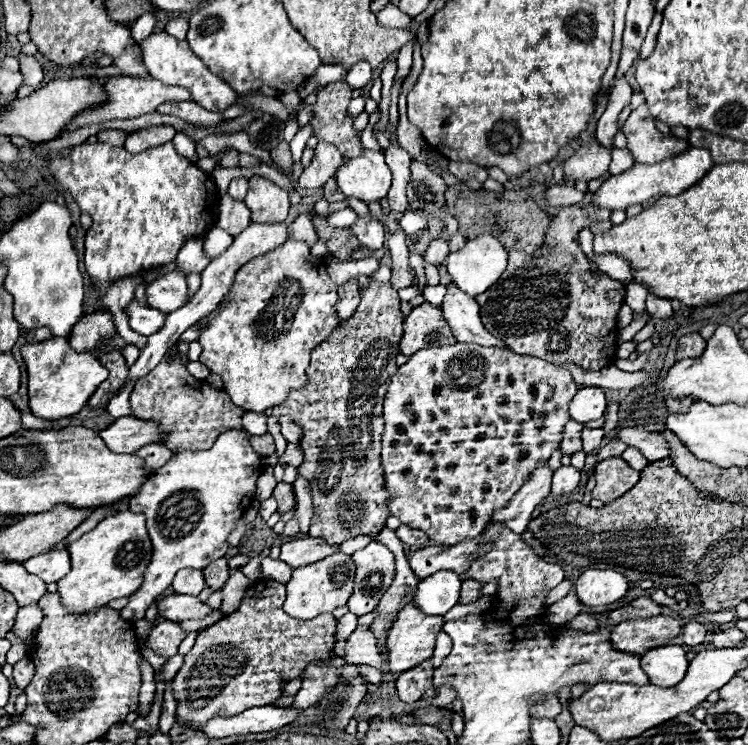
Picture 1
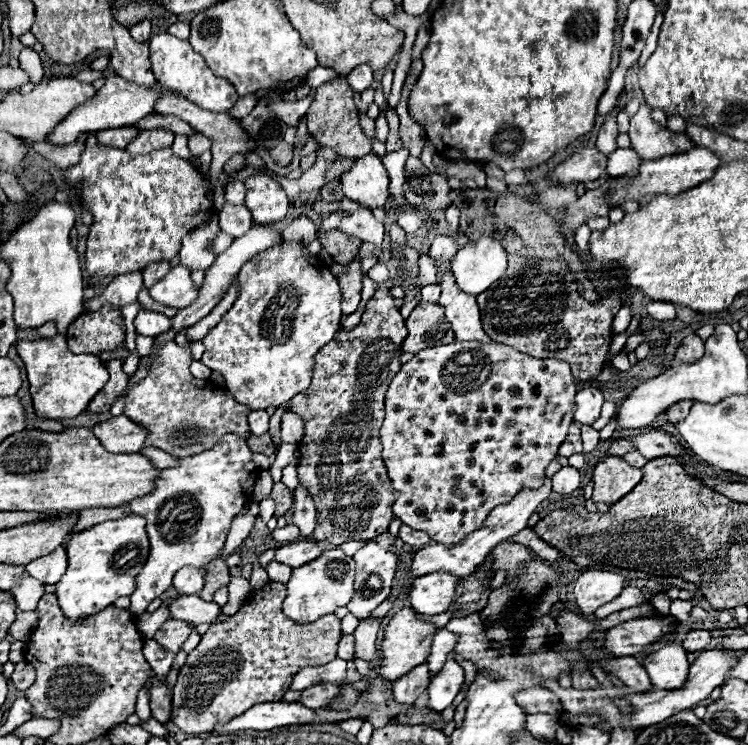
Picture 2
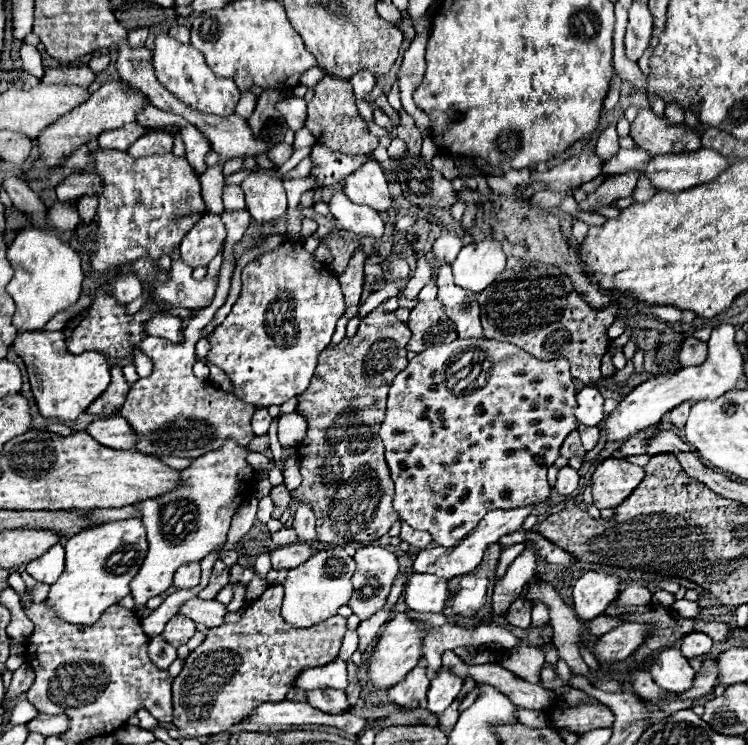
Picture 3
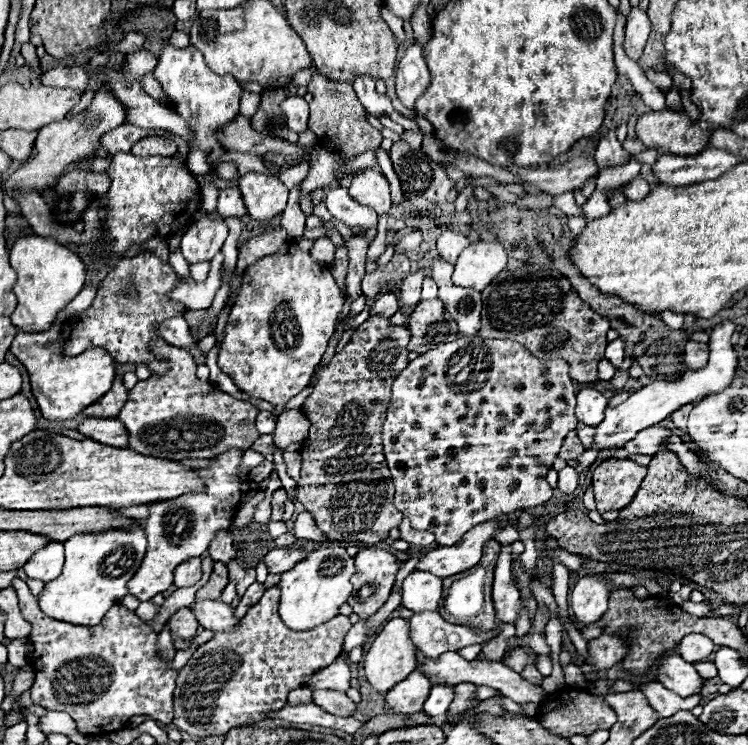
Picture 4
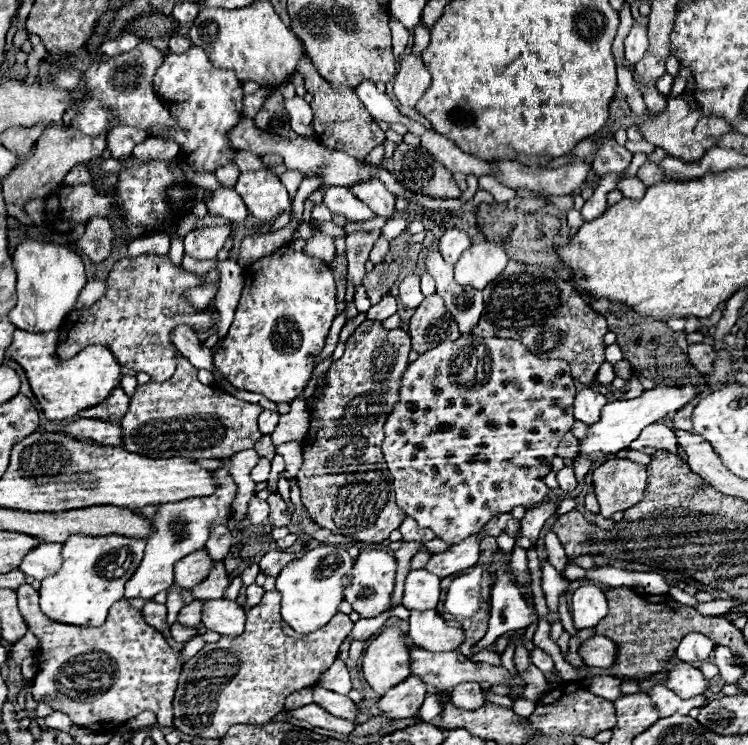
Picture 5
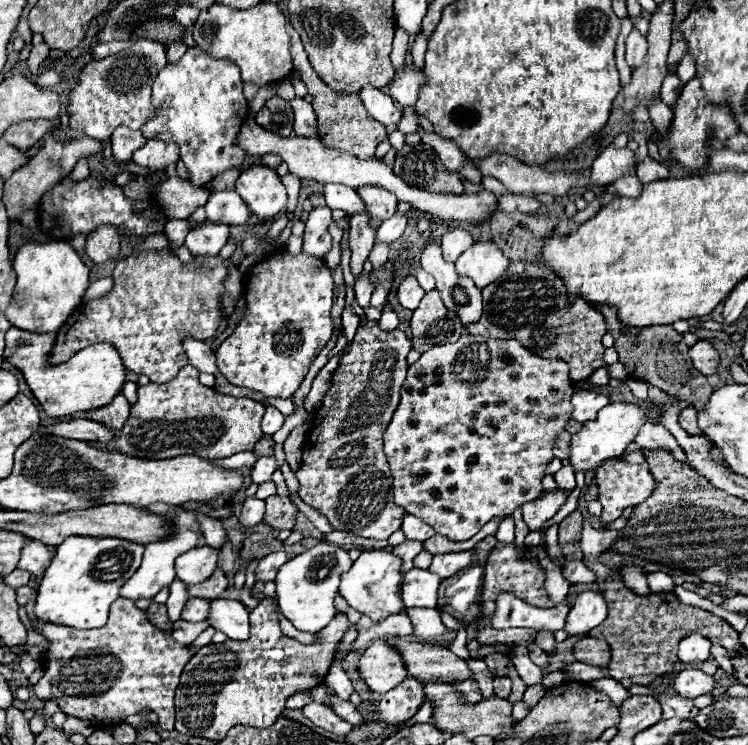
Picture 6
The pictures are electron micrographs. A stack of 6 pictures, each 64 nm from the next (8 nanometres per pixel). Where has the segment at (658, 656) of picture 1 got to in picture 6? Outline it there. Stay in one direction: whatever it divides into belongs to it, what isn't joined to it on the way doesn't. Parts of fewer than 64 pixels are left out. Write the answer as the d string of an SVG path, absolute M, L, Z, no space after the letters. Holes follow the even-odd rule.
M688 668L688 670L682 670L676 674L674 688L682 698L694 700L694 698L710 694L714 690L714 676L708 676L698 668Z

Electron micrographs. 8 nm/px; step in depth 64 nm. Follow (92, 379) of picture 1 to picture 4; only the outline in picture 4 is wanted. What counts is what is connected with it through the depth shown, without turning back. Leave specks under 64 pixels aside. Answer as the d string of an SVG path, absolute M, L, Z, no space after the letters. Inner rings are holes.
M57 327L46 332L18 332L10 346L10 352L24 364L30 376L32 394L40 406L42 416L48 420L76 418L86 406L98 402L110 390L116 378L114 360L104 348L88 348L74 358L64 356L63 348L64 338Z

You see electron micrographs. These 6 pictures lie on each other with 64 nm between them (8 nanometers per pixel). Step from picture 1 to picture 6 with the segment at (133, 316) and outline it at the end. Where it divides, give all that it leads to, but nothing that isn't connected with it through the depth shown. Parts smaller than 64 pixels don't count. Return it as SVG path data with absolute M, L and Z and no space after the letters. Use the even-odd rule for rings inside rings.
M186 338L184 340L184 350L186 350L186 356L188 356L188 360L194 368L198 368L200 372L218 376L220 370L216 366L216 354L204 342L194 340L194 338Z

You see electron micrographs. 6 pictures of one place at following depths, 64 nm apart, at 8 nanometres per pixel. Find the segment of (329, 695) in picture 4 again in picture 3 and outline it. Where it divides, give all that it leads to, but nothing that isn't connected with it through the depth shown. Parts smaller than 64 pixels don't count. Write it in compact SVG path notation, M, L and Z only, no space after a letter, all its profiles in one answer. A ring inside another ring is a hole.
M330 688L312 690L308 692L308 702L318 710L330 712L330 714L346 714L350 710L344 690L330 690Z

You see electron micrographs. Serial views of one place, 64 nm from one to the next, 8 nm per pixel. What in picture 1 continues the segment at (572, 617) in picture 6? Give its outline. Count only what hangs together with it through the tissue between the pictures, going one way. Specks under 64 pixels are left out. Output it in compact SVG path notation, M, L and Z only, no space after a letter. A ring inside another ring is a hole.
M586 570L576 580L578 600L588 608L612 604L620 600L628 588L626 576L614 570Z

